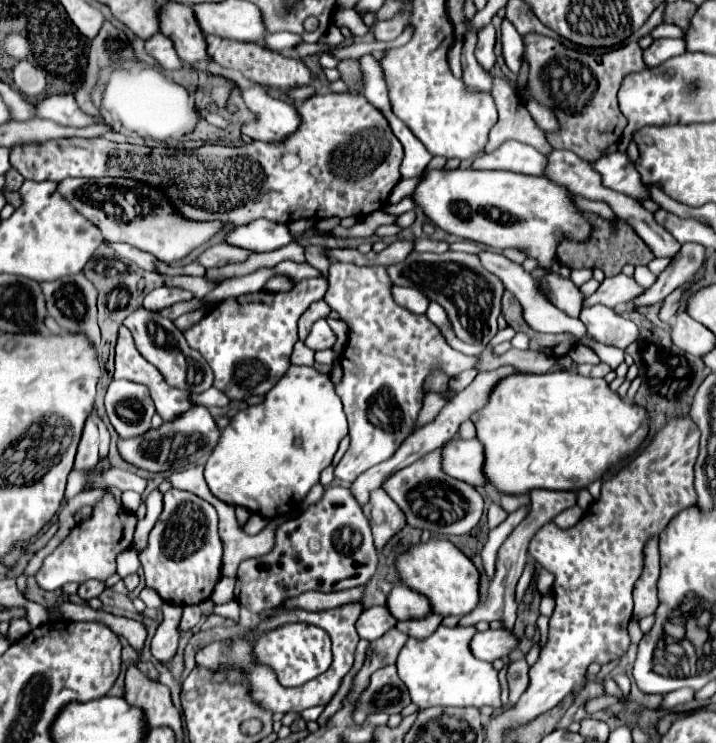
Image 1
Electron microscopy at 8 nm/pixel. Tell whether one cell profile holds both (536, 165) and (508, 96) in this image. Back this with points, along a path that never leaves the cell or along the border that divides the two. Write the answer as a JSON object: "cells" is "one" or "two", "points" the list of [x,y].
{"cells":"two","points":[[483,153],[492,153],[502,146],[504,142],[517,140],[547,155]]}

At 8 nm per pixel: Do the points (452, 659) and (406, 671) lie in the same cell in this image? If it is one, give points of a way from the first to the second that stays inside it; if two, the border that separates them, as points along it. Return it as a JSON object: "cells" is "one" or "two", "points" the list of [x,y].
{"cells":"one","points":[[429,674]]}

